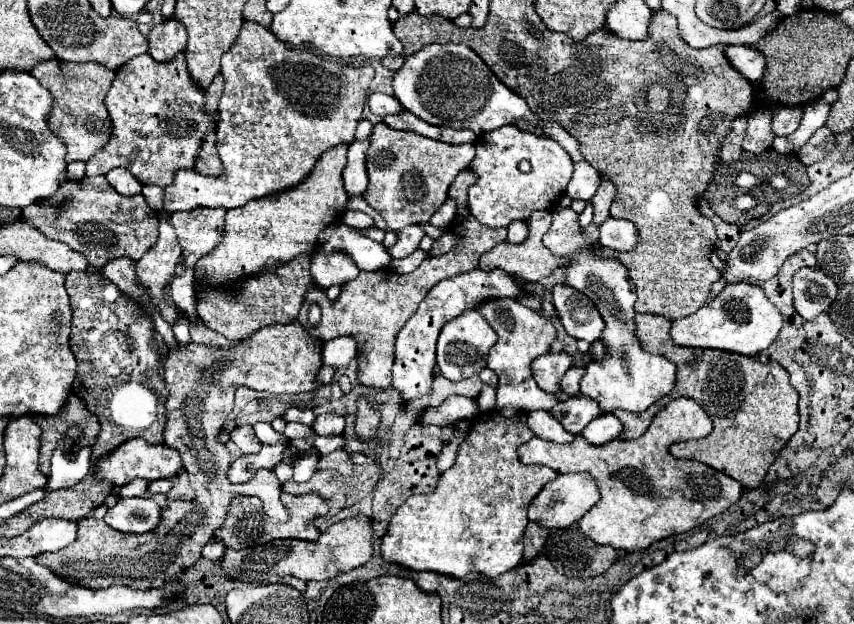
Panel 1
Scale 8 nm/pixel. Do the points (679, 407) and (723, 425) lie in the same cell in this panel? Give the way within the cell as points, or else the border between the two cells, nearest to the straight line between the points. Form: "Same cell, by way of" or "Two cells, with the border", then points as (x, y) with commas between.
Two cells, with the border (674, 398), (688, 397), (694, 399), (709, 414), (710, 420), (713, 422), (713, 432), (704, 436), (704, 438), (681, 441), (673, 444), (671, 447)

